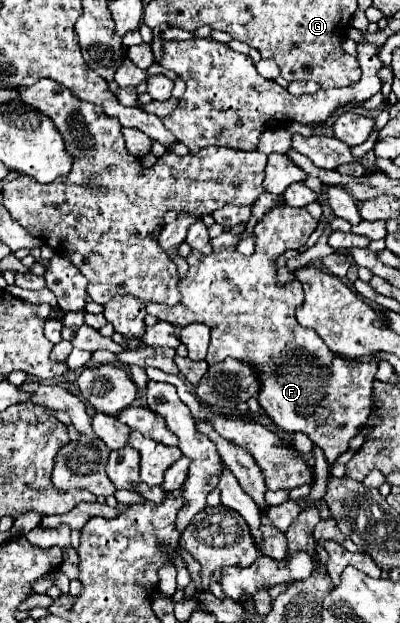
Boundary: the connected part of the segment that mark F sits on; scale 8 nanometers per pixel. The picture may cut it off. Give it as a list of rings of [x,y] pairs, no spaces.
[[[276,205],[270,209],[256,225],[252,235],[256,237],[256,251],[250,257],[244,257],[236,251],[236,239],[240,235],[234,233],[222,233],[220,237],[210,239],[212,253],[202,255],[200,251],[192,251],[186,259],[190,265],[190,271],[186,279],[178,283],[180,291],[180,303],[174,307],[162,307],[158,303],[150,303],[146,309],[150,315],[154,315],[158,321],[168,321],[176,327],[184,327],[186,323],[204,323],[212,331],[208,355],[204,361],[208,365],[220,363],[226,357],[242,359],[244,363],[254,363],[258,371],[262,371],[262,391],[258,395],[258,401],[264,409],[264,413],[282,429],[282,431],[302,431],[306,433],[316,447],[320,447],[326,455],[326,461],[332,465],[344,451],[350,447],[350,439],[360,433],[364,423],[370,415],[372,405],[372,383],[376,377],[378,365],[374,361],[354,363],[344,361],[336,357],[324,343],[318,339],[316,331],[298,327],[298,321],[294,319],[294,309],[304,301],[304,291],[300,283],[288,283],[284,287],[276,285],[276,263],[274,257],[286,253],[288,249],[302,247],[308,237],[312,235],[314,227],[318,225],[316,219],[310,217],[306,209],[294,209],[288,205]]]

